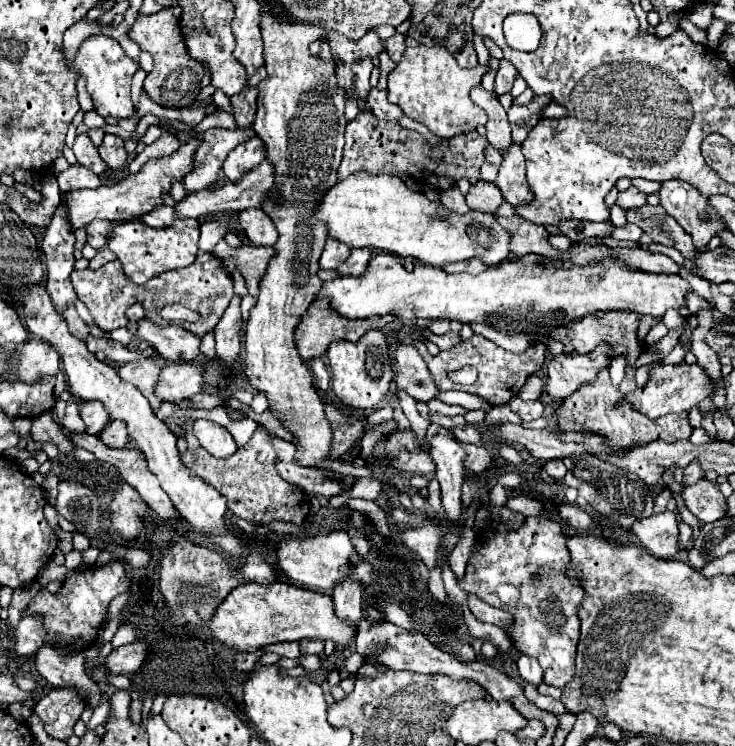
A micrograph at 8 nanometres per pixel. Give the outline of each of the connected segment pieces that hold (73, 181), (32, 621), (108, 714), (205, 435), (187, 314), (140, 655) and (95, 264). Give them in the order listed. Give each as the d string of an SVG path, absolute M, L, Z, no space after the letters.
M76 164L70 166L66 172L58 174L58 184L62 192L70 192L76 188L98 188L102 186L102 178L96 176L92 170Z
M24 616L14 628L14 652L22 656L34 656L36 650L44 646L52 646L44 640L44 624L40 624L40 616Z
M106 700L106 702L100 704L100 708L94 710L94 714L92 714L92 718L90 718L90 722L86 726L88 728L96 728L100 722L104 722L108 718L112 718L112 710L109 701Z
M196 420L192 432L200 440L200 446L204 450L208 450L214 458L228 458L238 448L232 434L224 426L216 424L216 422Z
M180 303L166 305L160 313L161 317L170 323L177 321L196 322L200 318L197 312L182 306Z
M132 642L132 644L120 646L120 648L112 650L106 656L104 666L108 668L110 674L130 674L130 672L136 672L142 666L144 658L146 658L146 650L148 650L148 646L142 644L142 642Z
M104 246L104 248L100 248L98 252L96 252L96 256L90 260L90 268L100 268L102 264L106 264L106 262L110 262L110 260L114 260L116 256Z

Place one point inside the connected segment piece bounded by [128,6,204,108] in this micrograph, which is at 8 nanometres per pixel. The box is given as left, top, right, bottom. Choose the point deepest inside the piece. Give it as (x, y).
(174, 81)

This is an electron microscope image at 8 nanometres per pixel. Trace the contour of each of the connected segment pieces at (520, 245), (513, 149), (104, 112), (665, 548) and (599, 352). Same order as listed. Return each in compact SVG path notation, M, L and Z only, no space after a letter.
M512 216L509 218L498 217L496 220L499 224L502 224L510 234L512 234L512 242L510 242L510 250L518 256L522 254L530 254L530 252L536 252L536 254L542 254L542 256L550 256L554 258L556 254L560 254L558 248L554 248L548 238L548 230L544 226L536 226L528 220L522 220L518 216Z
M512 144L506 152L502 152L502 164L496 184L510 204L524 204L532 198L524 172L524 156L518 144Z
M86 38L84 46L78 48L76 62L80 64L80 74L86 76L86 90L92 96L94 108L100 116L124 118L136 112L130 100L130 82L138 64L130 56L126 56L122 46L114 38Z
M662 512L638 520L632 530L640 544L656 558L672 558L678 552L678 522L674 512Z
M600 344L588 356L554 356L546 366L546 392L554 398L568 398L580 384L588 384L588 380L594 380L598 372L610 366L610 350L608 344Z

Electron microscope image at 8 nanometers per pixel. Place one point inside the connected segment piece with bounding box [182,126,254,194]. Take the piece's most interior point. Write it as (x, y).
(216, 143)

